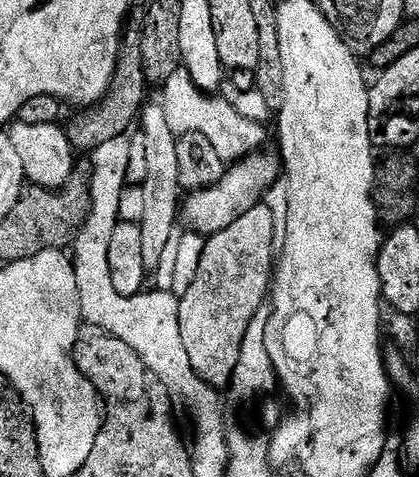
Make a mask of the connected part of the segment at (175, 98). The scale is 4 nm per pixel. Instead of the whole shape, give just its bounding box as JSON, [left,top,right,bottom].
[160,67,266,164]

